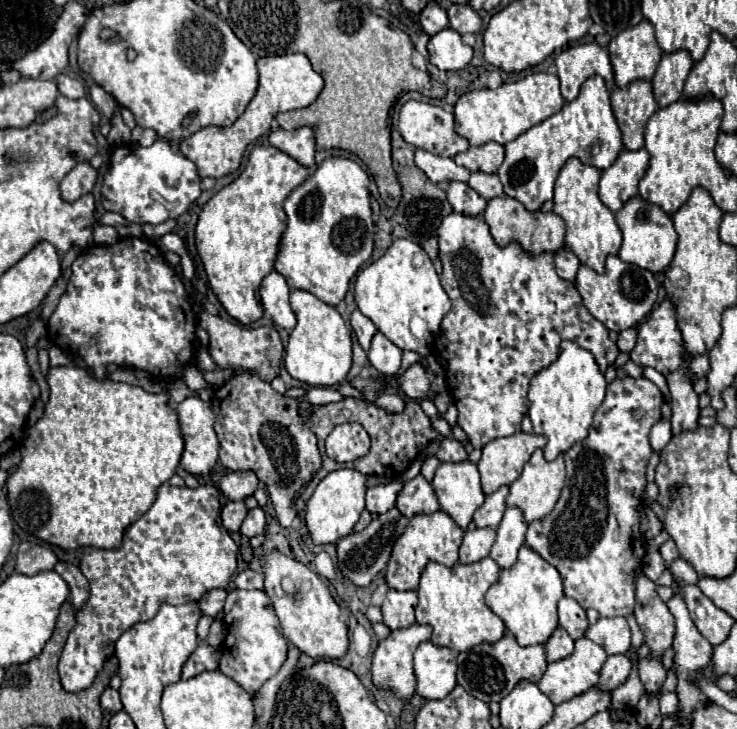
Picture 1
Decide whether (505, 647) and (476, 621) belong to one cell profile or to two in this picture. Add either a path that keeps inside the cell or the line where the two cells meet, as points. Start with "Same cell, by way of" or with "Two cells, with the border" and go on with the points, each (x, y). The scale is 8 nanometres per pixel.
Two cells, with the border (456, 654), (469, 652), (480, 644), (495, 644), (507, 633)

